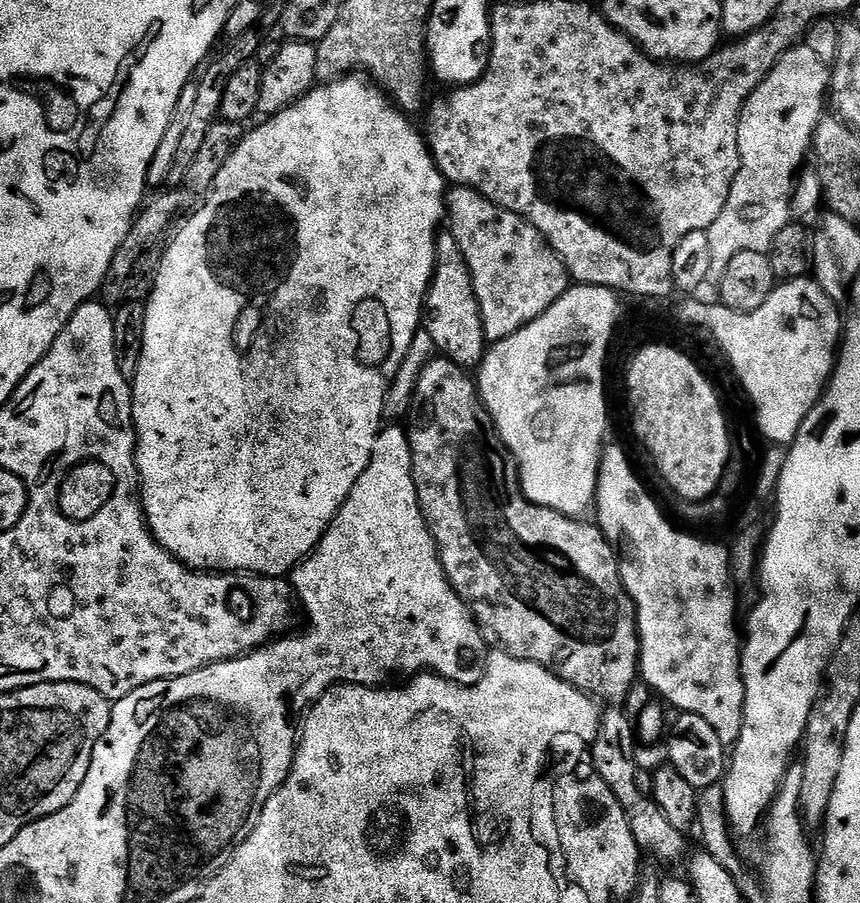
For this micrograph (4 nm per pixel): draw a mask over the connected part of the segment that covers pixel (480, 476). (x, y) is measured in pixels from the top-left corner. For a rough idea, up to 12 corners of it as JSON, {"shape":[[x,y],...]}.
{"shape":[[478,389],[406,413],[444,576],[485,637],[616,706],[635,615],[595,523],[525,499]]}

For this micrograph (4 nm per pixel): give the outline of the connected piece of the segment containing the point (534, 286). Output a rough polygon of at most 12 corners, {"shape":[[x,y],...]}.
{"shape":[[472,188],[446,192],[489,341],[568,291],[540,231]]}

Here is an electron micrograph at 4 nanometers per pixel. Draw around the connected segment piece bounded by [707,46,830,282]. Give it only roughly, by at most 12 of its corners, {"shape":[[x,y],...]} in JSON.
{"shape":[[775,64],[738,122],[709,281],[821,203],[829,65]]}

